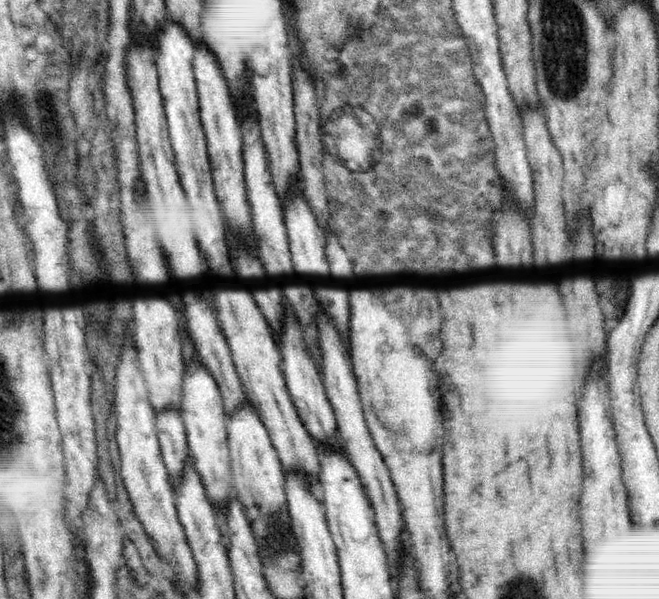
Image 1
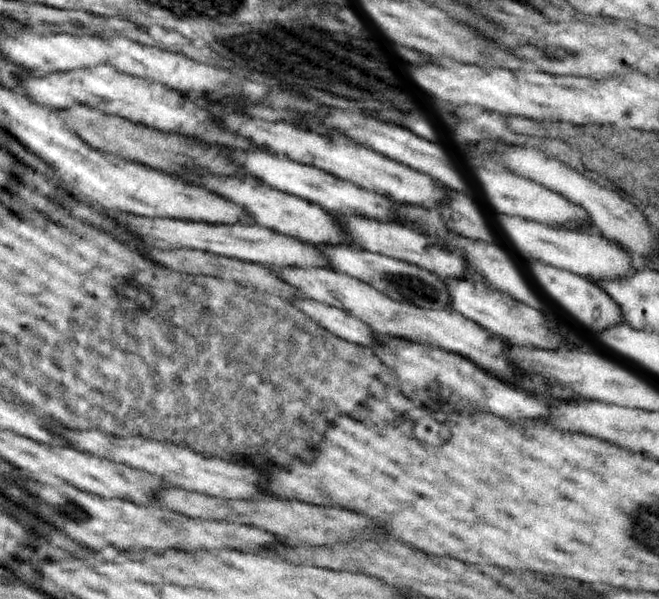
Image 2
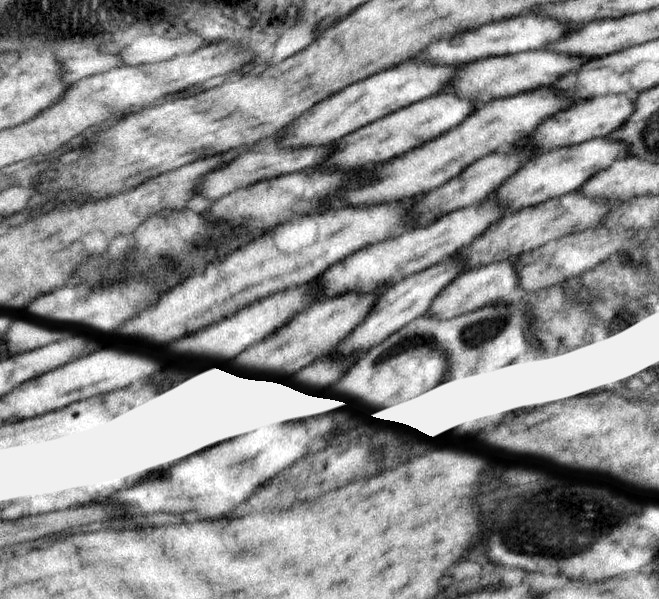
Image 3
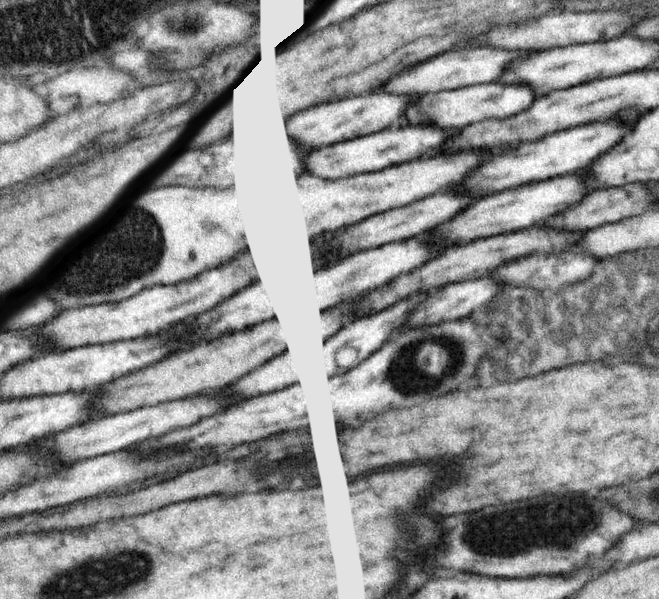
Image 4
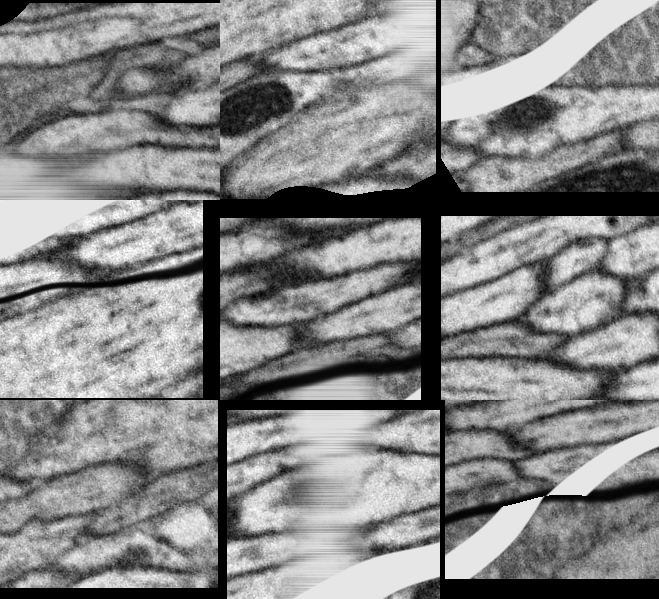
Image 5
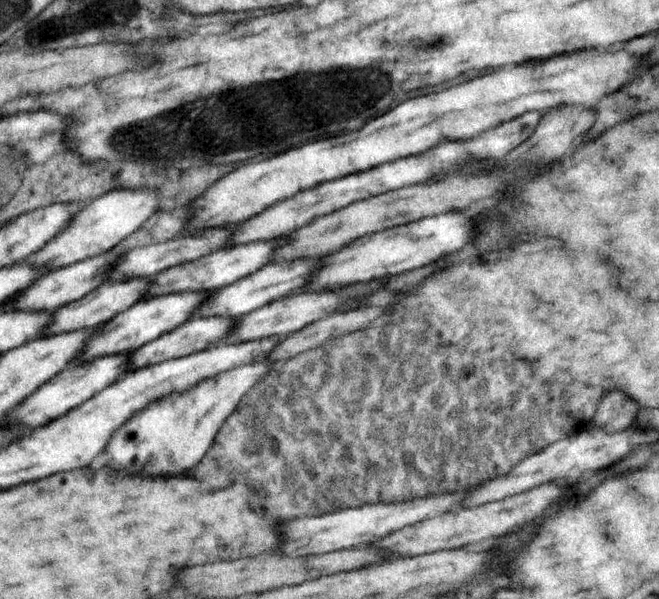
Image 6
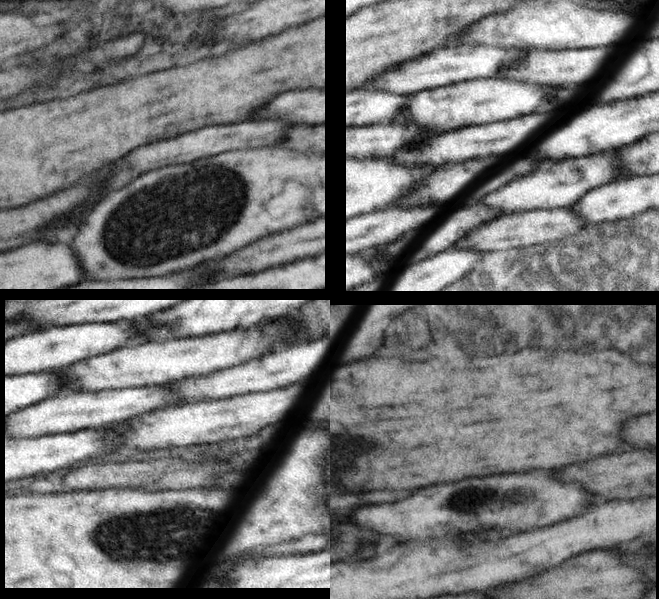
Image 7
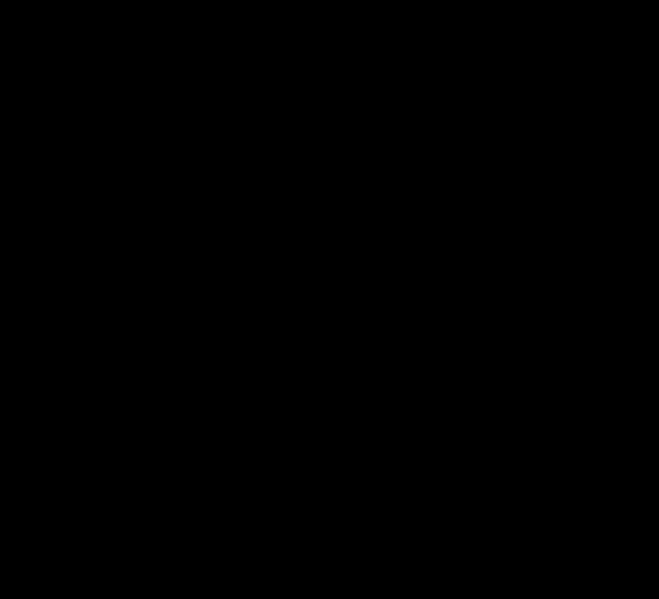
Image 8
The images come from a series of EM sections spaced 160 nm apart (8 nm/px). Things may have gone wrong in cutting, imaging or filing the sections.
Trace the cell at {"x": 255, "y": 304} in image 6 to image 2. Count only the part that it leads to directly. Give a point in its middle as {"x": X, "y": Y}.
{"x": 289, "y": 215}

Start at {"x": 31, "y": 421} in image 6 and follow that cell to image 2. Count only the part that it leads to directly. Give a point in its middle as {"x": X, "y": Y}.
{"x": 527, "y": 328}

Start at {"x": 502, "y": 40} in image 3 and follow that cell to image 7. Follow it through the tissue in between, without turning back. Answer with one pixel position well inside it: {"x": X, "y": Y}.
{"x": 455, "y": 63}

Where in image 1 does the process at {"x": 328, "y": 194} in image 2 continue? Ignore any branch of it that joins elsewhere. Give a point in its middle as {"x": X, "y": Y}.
{"x": 174, "y": 54}

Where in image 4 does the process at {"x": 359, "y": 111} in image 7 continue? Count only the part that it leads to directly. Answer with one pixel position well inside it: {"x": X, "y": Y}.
{"x": 343, "y": 121}

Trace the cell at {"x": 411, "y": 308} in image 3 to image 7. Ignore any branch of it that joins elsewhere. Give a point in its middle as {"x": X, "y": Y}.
{"x": 290, "y": 366}

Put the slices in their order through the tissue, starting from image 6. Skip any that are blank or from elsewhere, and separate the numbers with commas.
6, 2, 1, 5, 7, 4, 3

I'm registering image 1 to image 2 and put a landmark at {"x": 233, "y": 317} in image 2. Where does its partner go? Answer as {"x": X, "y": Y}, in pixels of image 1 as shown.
{"x": 368, "y": 244}

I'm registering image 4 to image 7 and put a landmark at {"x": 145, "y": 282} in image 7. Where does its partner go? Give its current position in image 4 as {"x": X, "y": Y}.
{"x": 76, "y": 319}

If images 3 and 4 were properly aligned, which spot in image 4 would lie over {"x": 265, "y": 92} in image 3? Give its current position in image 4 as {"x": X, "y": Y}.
{"x": 300, "y": 69}

